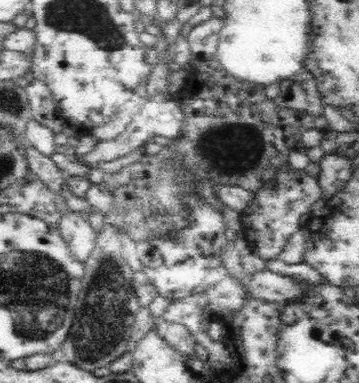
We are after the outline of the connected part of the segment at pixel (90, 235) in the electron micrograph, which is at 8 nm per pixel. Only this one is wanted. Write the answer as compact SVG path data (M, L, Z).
M87 210L70 213L59 222L61 236L74 256L83 261L91 253L95 242L92 213Z

